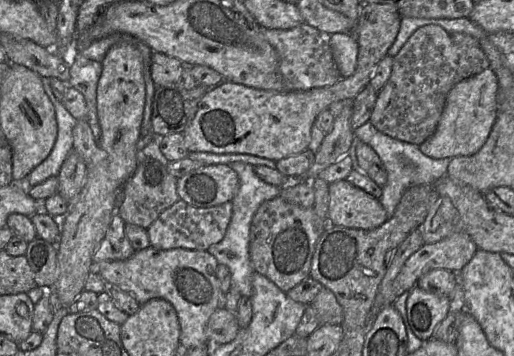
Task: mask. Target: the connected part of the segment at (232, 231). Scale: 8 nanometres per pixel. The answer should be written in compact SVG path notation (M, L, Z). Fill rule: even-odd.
M237 161L229 165L239 176L239 190L232 199L232 217L223 239L211 245L207 252L212 254L219 264L224 264L229 268L231 286L250 299L253 294L252 279L255 273L250 258L251 221L263 202L280 195L281 188L263 181L254 171L254 166L248 163Z

